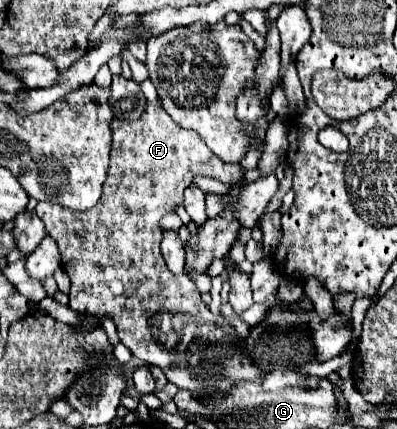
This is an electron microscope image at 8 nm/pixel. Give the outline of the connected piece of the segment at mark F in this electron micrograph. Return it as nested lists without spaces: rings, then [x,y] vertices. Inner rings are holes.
[[[147,79],[141,83],[141,89],[147,97],[145,111],[141,119],[137,121],[113,121],[113,145],[111,145],[111,163],[107,171],[107,179],[103,183],[103,195],[95,207],[89,211],[67,211],[61,205],[51,205],[51,203],[37,203],[37,215],[45,223],[47,233],[57,241],[61,259],[63,259],[63,269],[71,277],[71,291],[69,291],[69,307],[81,313],[91,313],[99,316],[109,316],[119,331],[121,343],[137,355],[141,361],[149,365],[157,365],[163,369],[167,379],[175,383],[179,389],[189,389],[193,397],[201,393],[211,393],[211,391],[225,391],[229,385],[235,381],[261,381],[265,375],[257,367],[251,365],[251,361],[242,359],[244,354],[242,348],[236,344],[229,345],[235,351],[241,353],[241,359],[233,359],[233,363],[225,363],[213,379],[209,379],[209,371],[205,371],[205,363],[193,371],[193,343],[185,343],[181,335],[173,335],[177,327],[193,327],[193,295],[201,295],[197,285],[187,277],[187,275],[173,275],[169,273],[159,245],[165,235],[165,229],[159,225],[161,217],[167,213],[175,213],[177,207],[183,203],[183,189],[193,183],[197,175],[213,177],[225,185],[235,185],[243,175],[245,169],[239,163],[225,163],[209,147],[205,141],[191,129],[179,127],[163,109],[159,95],[153,87],[153,83]]]

